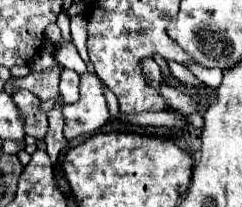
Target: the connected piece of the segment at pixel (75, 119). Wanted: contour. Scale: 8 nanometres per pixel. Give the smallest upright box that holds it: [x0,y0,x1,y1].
[62,74,110,140]

